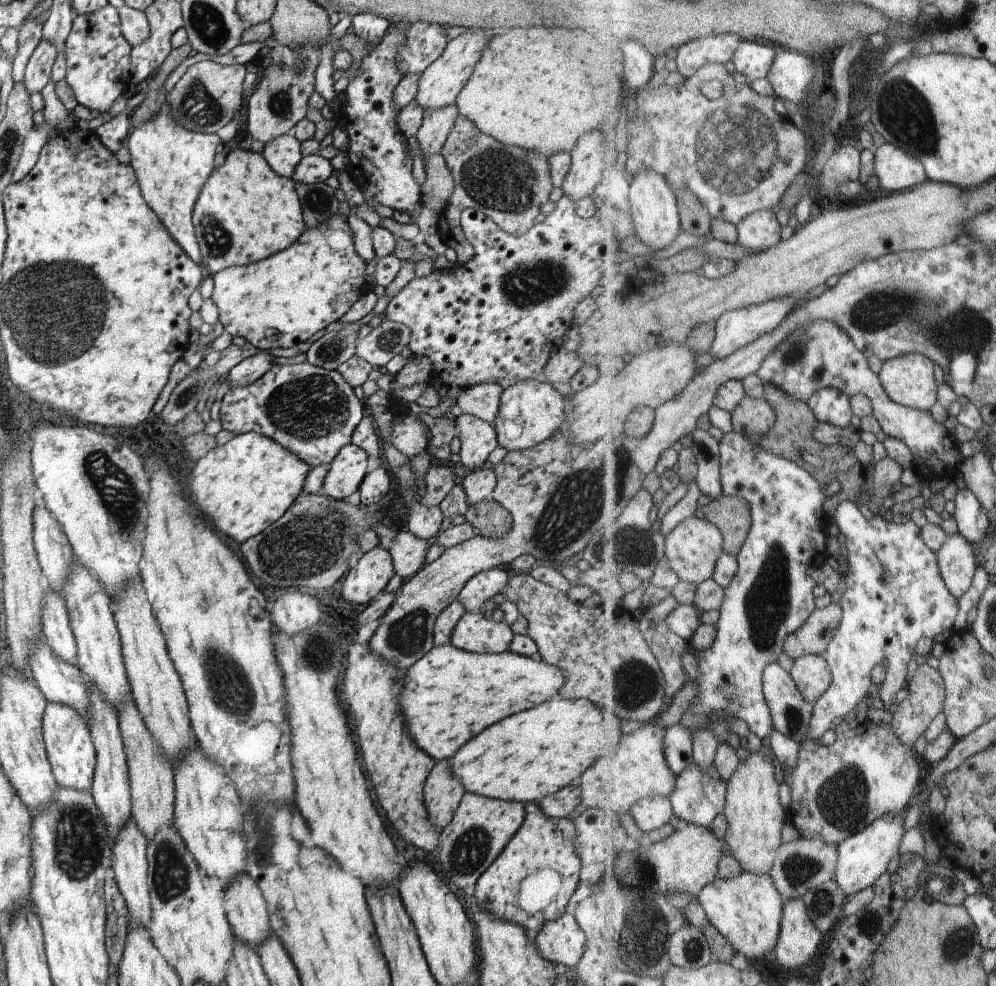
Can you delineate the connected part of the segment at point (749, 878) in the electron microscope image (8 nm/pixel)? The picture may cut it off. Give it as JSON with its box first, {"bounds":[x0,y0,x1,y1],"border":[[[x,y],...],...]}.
{"bounds":[699,871,789,959],"border":[[[746,871],[736,879],[720,877],[706,886],[699,899],[711,922],[748,959],[767,958],[775,953],[782,939],[789,899],[778,889],[771,874],[760,875]]]}

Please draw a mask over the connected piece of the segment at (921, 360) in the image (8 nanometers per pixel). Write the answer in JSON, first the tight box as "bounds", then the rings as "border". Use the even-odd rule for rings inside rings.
{"bounds":[880,353,941,411],"border":[[[913,353],[888,361],[880,376],[890,397],[895,402],[931,411],[936,406],[936,402],[941,401],[939,398],[941,385],[936,378],[936,366],[938,365],[932,358],[926,357],[926,354]]]}

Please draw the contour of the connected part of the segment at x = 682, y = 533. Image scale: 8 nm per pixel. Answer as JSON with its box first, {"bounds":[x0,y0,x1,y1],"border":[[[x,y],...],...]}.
{"bounds":[667,514,727,585],"border":[[[698,514],[680,524],[667,540],[667,556],[671,566],[684,581],[702,585],[717,574],[718,564],[727,554],[725,552],[725,532],[709,519],[702,519]]]}

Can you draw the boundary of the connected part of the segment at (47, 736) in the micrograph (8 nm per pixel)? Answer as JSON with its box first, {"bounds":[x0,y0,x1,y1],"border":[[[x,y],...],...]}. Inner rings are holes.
{"bounds":[43,701,96,790],"border":[[[47,701],[43,714],[44,744],[51,764],[54,778],[59,786],[91,790],[92,778],[96,764],[96,751],[92,742],[89,724],[74,708]]]}

